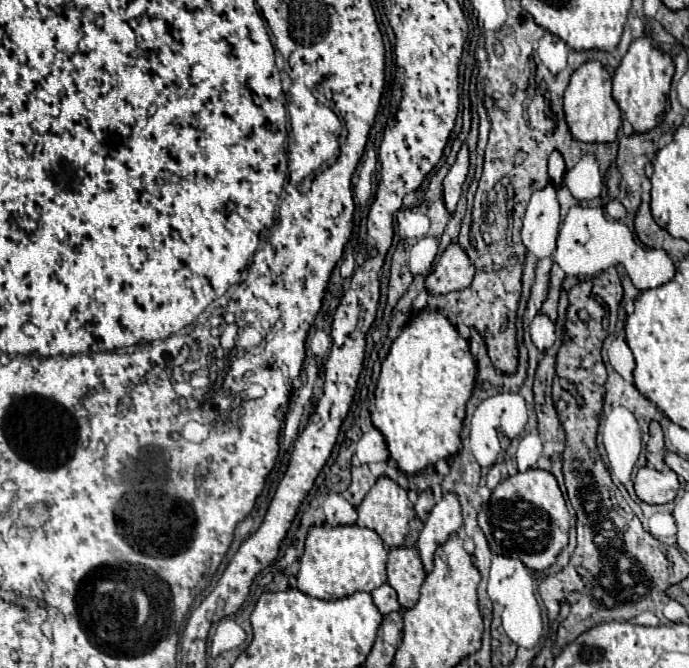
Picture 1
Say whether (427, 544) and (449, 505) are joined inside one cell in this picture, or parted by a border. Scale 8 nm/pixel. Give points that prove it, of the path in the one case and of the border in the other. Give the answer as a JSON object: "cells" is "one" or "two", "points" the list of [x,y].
{"cells":"one","points":[[428,534]]}

